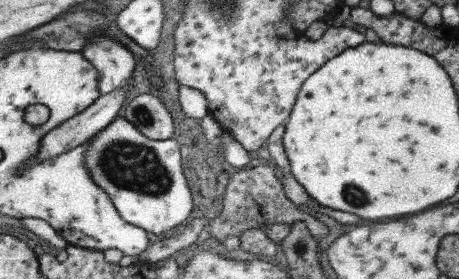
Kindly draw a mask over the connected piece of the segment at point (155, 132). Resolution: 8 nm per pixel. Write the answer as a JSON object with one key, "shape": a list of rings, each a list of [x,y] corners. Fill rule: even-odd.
{"shape":[[[148,91],[133,98],[124,109],[123,116],[154,140],[171,139],[175,133],[175,121],[163,99]]]}

